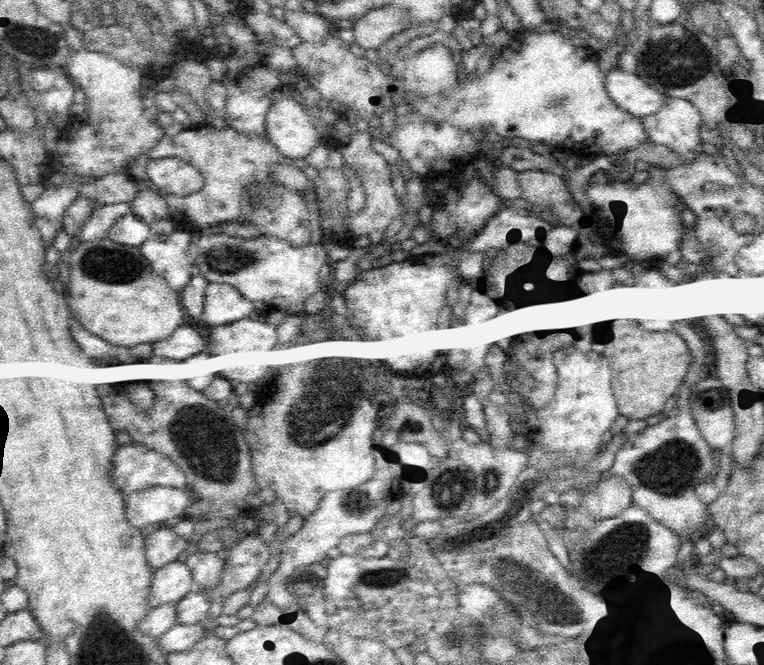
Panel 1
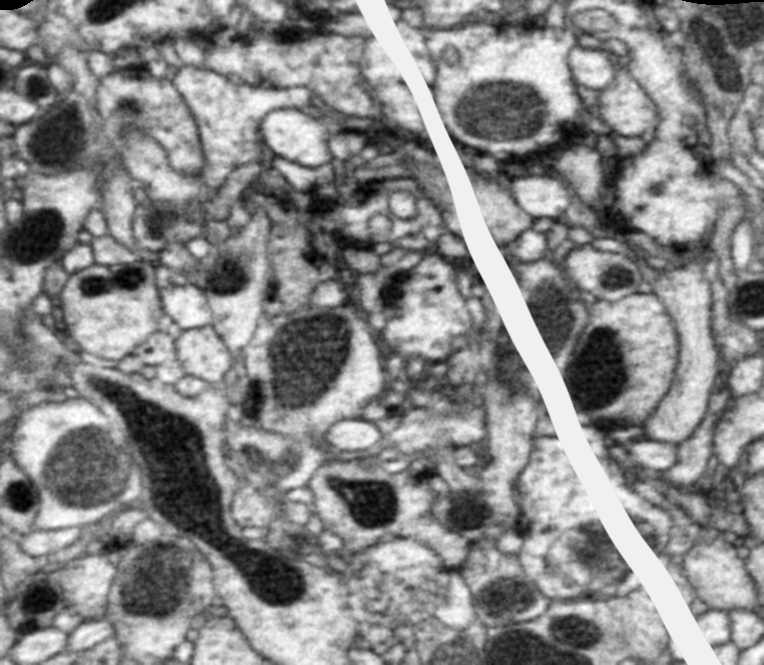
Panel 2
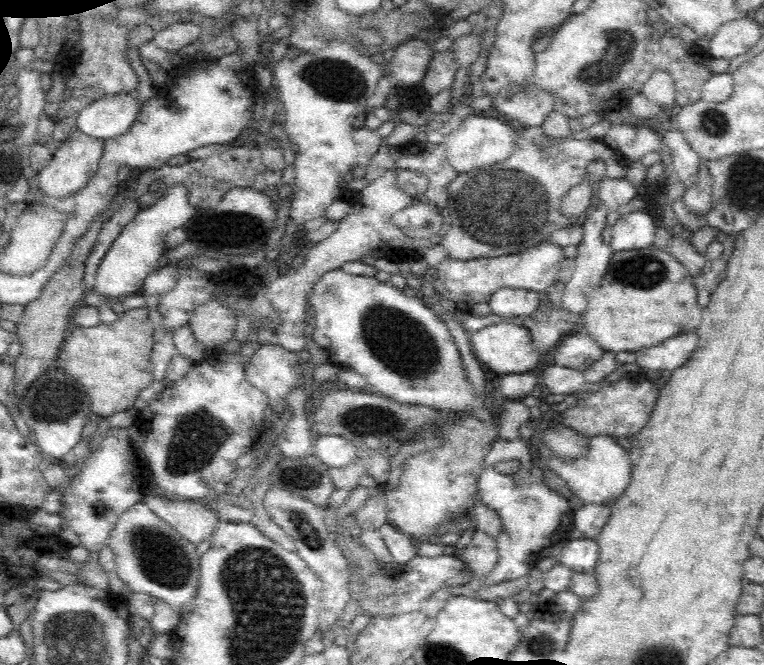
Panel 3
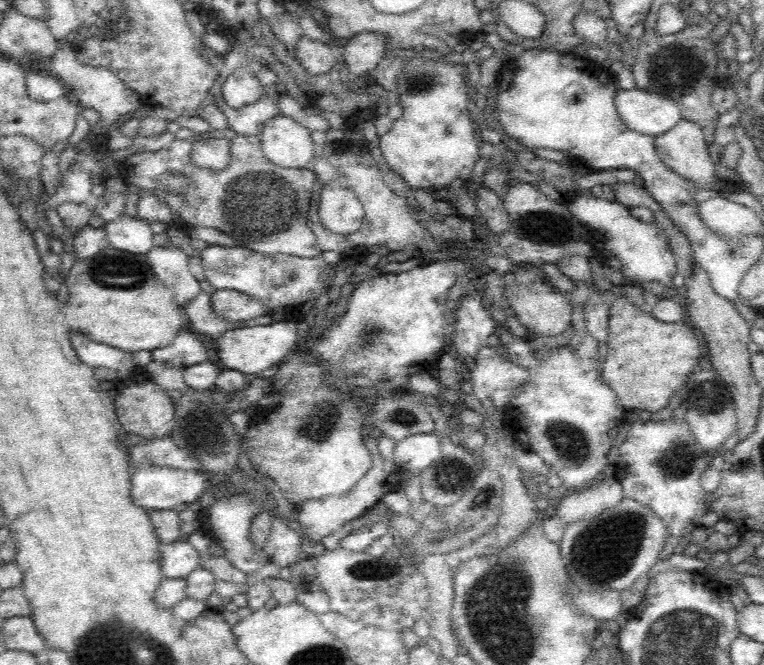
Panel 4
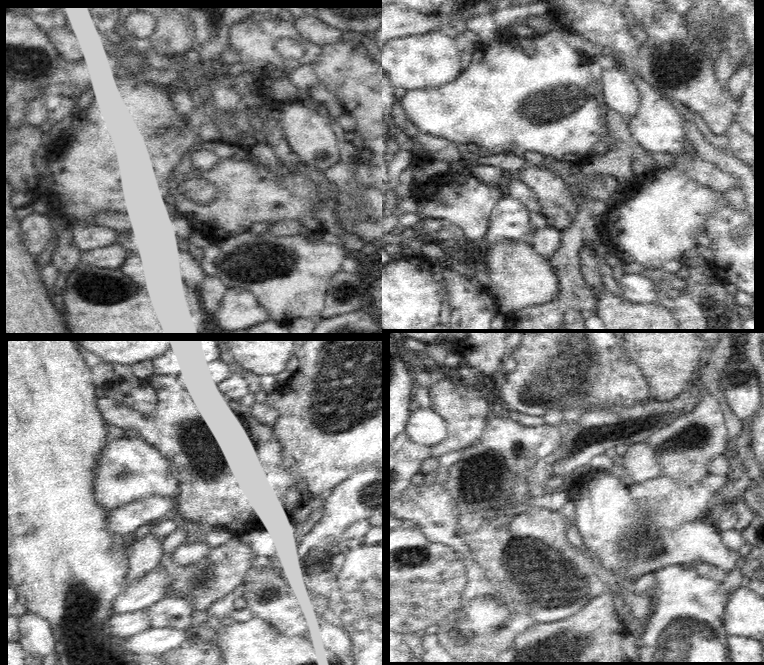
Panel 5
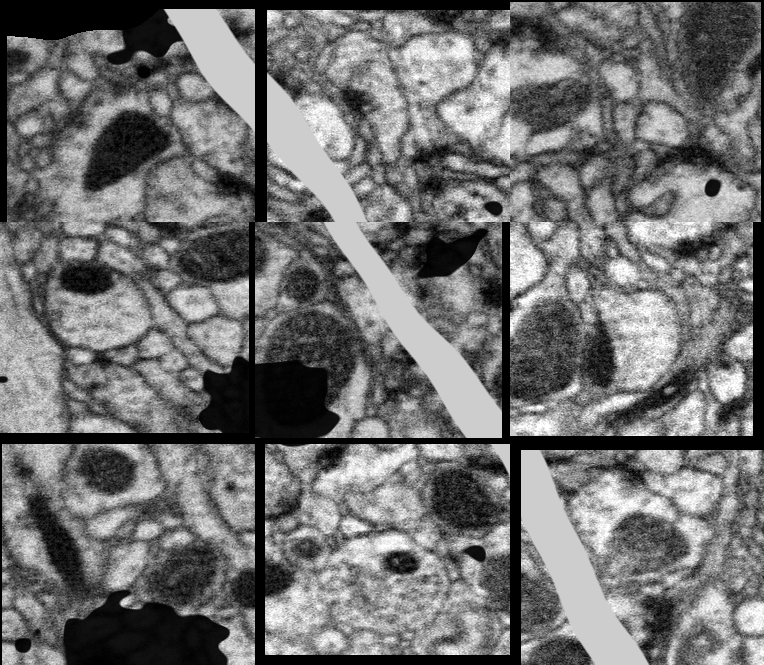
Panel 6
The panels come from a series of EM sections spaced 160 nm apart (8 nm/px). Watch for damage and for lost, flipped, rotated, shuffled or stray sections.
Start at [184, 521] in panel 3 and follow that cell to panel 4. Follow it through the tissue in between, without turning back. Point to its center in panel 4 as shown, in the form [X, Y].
[605, 494]

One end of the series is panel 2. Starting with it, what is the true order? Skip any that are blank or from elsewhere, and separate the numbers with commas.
2, 6, 5, 1, 4, 3

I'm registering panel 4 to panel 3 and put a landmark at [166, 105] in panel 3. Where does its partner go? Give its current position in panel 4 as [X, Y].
[597, 105]

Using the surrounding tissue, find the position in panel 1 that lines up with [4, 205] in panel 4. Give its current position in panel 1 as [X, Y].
[3, 194]

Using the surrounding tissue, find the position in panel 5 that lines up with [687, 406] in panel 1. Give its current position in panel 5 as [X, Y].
[711, 390]

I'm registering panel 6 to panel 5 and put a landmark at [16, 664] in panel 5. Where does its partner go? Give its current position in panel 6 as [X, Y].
[20, 657]

